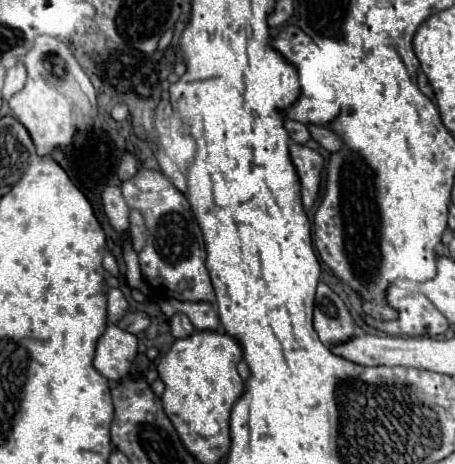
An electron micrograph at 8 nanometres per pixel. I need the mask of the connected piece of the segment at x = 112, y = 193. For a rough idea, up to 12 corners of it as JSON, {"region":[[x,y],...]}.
{"region":[[118,186],[102,192],[102,208],[112,228],[128,228],[128,212]]}

